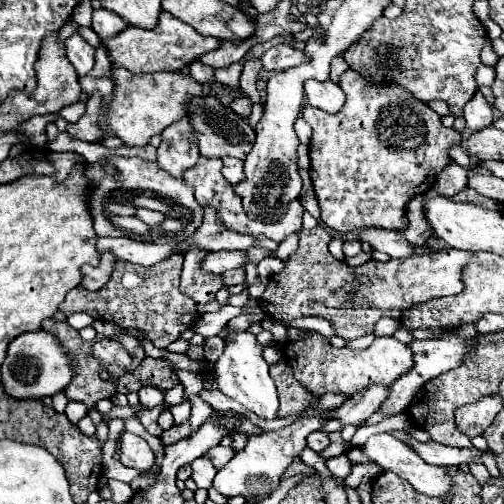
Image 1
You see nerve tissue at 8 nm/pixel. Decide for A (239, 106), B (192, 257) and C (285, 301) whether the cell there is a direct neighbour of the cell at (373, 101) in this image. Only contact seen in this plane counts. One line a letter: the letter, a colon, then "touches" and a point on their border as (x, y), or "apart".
A: apart
B: apart
C: touches (324, 226)

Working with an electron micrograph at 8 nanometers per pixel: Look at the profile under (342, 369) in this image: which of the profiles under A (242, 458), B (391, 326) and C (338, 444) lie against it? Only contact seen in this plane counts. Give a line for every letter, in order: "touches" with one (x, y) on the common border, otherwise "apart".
A: touches (335, 392)
B: touches (384, 335)
C: apart

